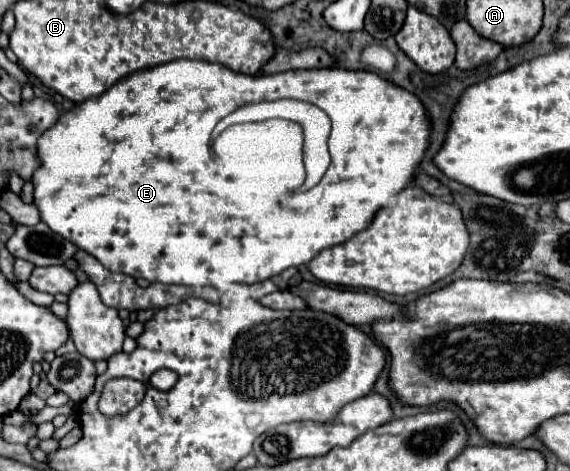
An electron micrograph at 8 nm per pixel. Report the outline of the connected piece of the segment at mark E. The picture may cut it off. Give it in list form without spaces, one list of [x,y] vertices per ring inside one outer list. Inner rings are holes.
[[[170,61],[166,65],[156,65],[154,69],[142,69],[136,73],[126,75],[122,81],[114,83],[106,93],[86,99],[68,113],[62,113],[60,119],[42,135],[38,141],[38,155],[42,159],[42,165],[34,173],[34,203],[40,209],[42,221],[64,239],[72,241],[80,249],[94,255],[106,269],[126,273],[134,279],[148,279],[148,281],[160,281],[160,283],[174,283],[174,285],[188,285],[188,287],[222,287],[226,283],[258,283],[264,279],[270,279],[278,273],[282,273],[288,267],[298,267],[308,263],[316,253],[320,253],[326,247],[340,245],[348,241],[354,233],[366,229],[378,209],[386,205],[386,201],[392,201],[398,197],[398,191],[408,187],[414,181],[414,173],[426,153],[426,141],[430,141],[430,121],[426,121],[426,109],[422,109],[422,103],[412,97],[412,93],[406,93],[406,89],[398,89],[392,81],[380,77],[372,71],[352,71],[352,69],[298,69],[298,71],[284,71],[276,75],[244,75],[234,73],[232,69],[226,69],[226,65],[218,63],[206,63],[206,61]],[[274,99],[298,99],[318,105],[326,111],[326,115],[332,121],[332,135],[328,141],[332,165],[328,167],[324,179],[312,187],[306,193],[294,195],[294,187],[298,187],[304,179],[304,167],[302,167],[302,143],[276,143],[276,119],[262,121],[262,123],[246,123],[246,125],[234,125],[226,129],[216,141],[214,141],[214,159],[210,157],[210,133],[214,125],[232,113],[234,109],[256,103],[256,101],[274,101]]]

